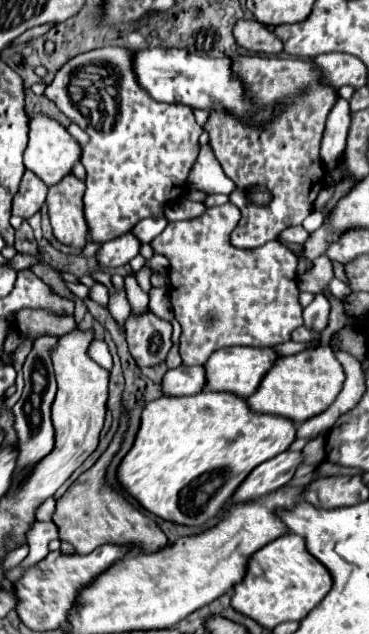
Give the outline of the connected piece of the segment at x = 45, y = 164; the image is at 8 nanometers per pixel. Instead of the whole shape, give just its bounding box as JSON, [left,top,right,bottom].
[24,114,82,186]

